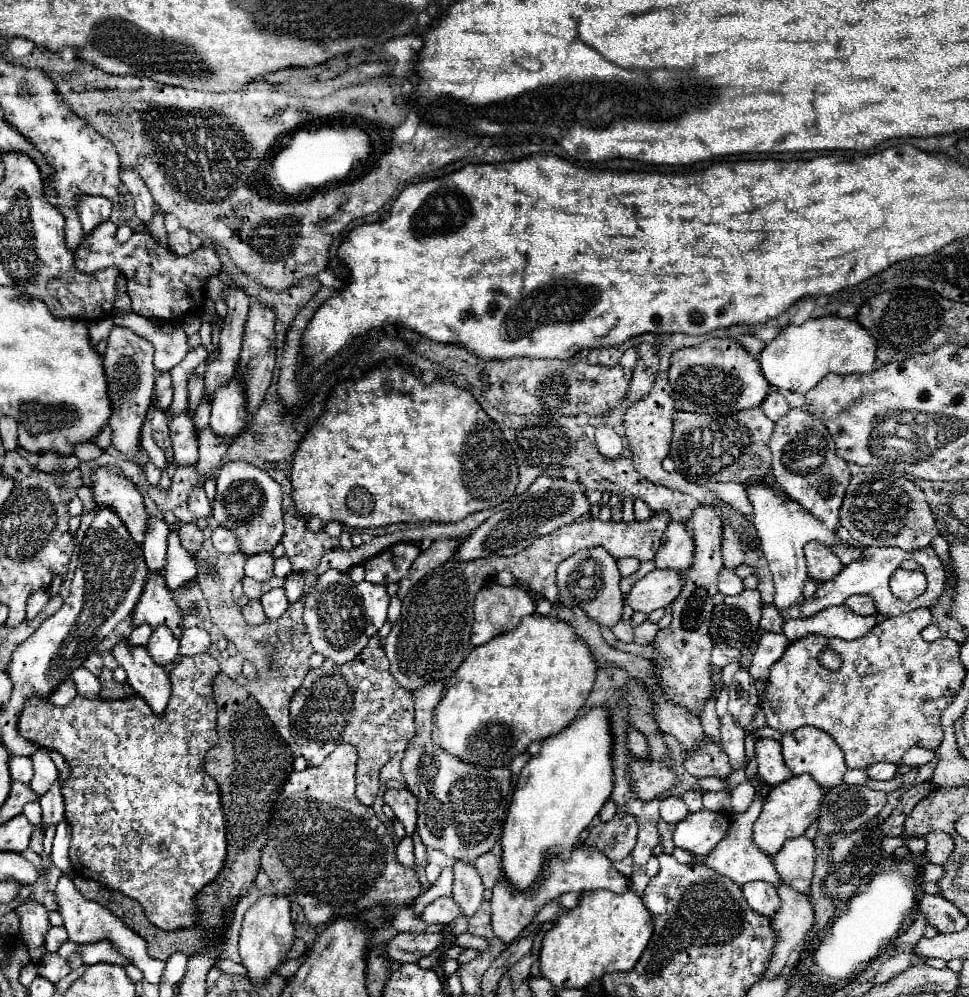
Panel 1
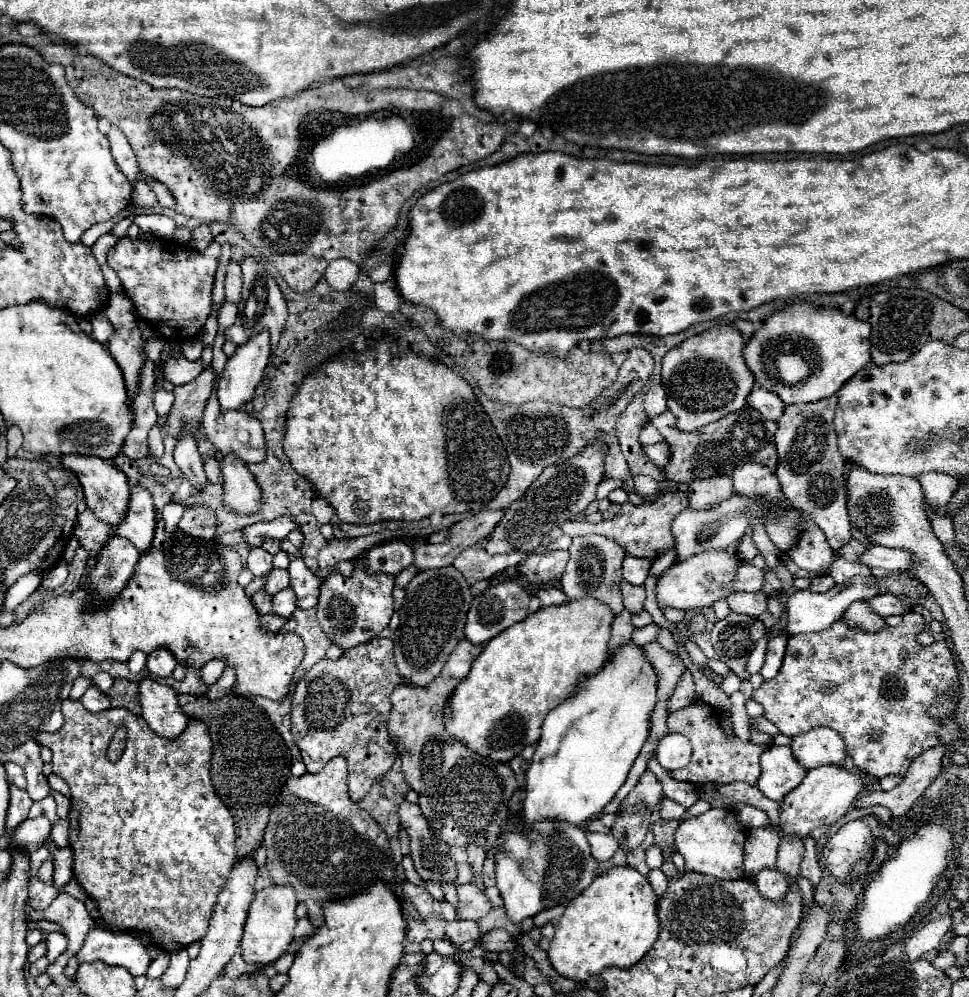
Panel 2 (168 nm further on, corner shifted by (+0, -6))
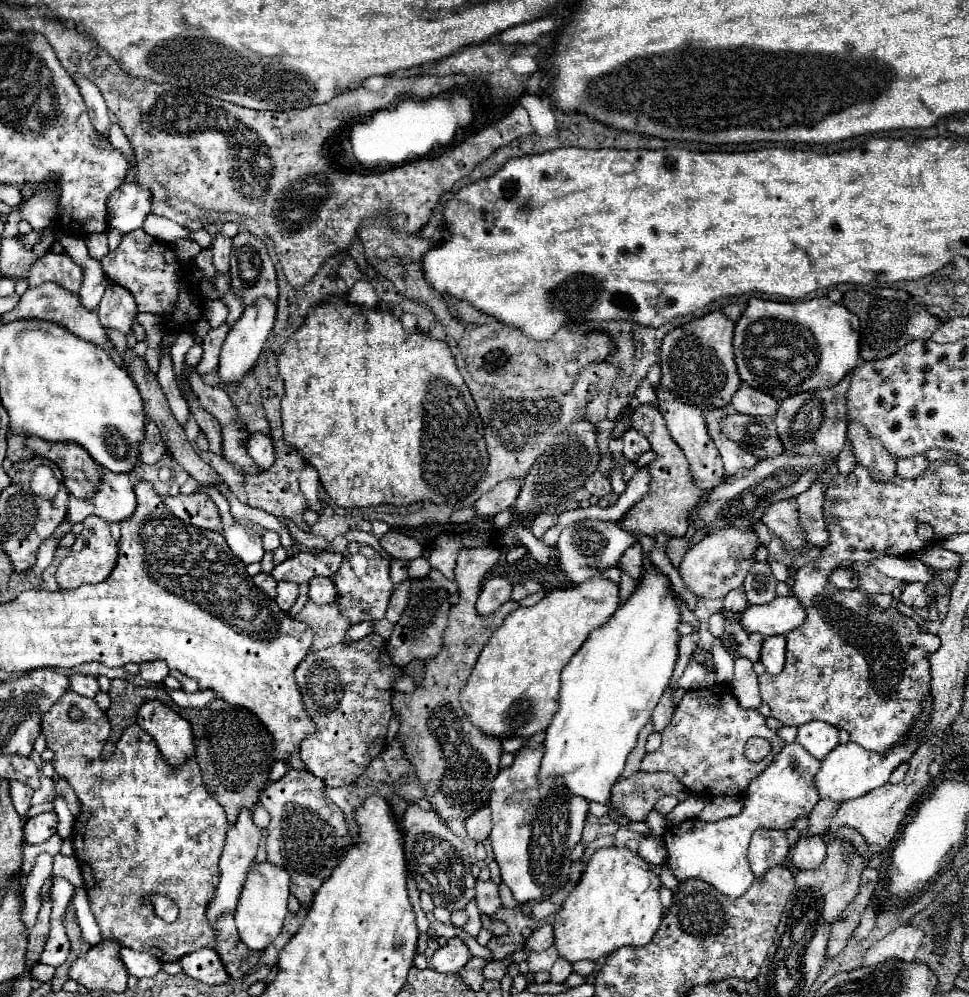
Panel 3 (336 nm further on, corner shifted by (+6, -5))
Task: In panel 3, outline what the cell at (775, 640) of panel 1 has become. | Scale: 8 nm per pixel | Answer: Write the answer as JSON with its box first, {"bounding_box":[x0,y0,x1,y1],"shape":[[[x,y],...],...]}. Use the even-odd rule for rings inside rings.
{"bounding_box":[760,636,786,674],"shape":[[[768,636],[762,644],[760,662],[766,666],[768,674],[778,674],[786,662],[786,636]]]}

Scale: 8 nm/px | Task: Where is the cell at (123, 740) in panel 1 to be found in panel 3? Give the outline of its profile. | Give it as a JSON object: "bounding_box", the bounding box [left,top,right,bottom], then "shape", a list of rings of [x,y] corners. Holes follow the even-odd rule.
{"bounding_box":[42,690,262,978],"shape":[[[68,690],[52,708],[42,716],[42,728],[48,740],[48,748],[54,750],[54,768],[58,776],[64,776],[76,790],[82,812],[74,822],[74,850],[82,866],[84,886],[88,890],[88,900],[96,922],[102,930],[102,938],[118,940],[122,946],[142,952],[152,952],[162,962],[176,962],[198,948],[212,948],[218,952],[230,978],[244,978],[256,966],[262,952],[248,950],[242,944],[237,932],[233,914],[224,914],[218,922],[210,924],[206,910],[214,898],[220,872],[218,860],[224,848],[228,820],[222,806],[206,792],[200,776],[198,762],[192,758],[182,768],[170,768],[158,752],[152,736],[144,732],[138,724],[124,730],[124,736],[118,740],[114,756],[108,762],[100,760],[100,752],[108,738],[108,716],[96,706],[92,698],[84,698]],[[78,706],[82,710],[80,720],[70,718],[70,708]],[[150,892],[162,892],[170,896],[178,908],[180,916],[176,922],[166,924],[162,918],[150,910],[144,902],[144,896]]]}

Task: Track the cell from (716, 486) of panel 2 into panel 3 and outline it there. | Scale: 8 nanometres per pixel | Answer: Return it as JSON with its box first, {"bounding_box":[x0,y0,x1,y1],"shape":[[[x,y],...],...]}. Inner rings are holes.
{"bounding_box":[654,384,724,490],"shape":[[[656,384],[654,390],[656,390],[658,404],[660,404],[660,412],[662,412],[662,416],[666,418],[668,430],[670,430],[672,438],[678,442],[678,446],[682,448],[682,452],[686,454],[696,484],[698,484],[702,490],[712,490],[714,486],[718,486],[718,484],[722,482],[724,468],[722,468],[722,460],[720,460],[720,456],[718,456],[718,450],[714,448],[714,442],[710,440],[710,434],[708,434],[708,430],[706,430],[706,420],[704,420],[702,410],[700,410],[698,406],[694,406],[694,404],[682,400],[682,398],[678,398],[676,394],[672,394],[672,392],[670,392],[668,388],[664,388],[662,384]]]}

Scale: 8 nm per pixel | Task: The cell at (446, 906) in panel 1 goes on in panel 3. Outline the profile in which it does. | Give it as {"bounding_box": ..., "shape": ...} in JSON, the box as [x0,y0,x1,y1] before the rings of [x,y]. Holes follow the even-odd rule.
{"bounding_box":[476,880,502,914],"shape":[[[492,880],[476,882],[476,900],[478,900],[478,908],[484,914],[494,914],[498,908],[502,908],[502,900],[498,894],[498,884],[494,884]]]}

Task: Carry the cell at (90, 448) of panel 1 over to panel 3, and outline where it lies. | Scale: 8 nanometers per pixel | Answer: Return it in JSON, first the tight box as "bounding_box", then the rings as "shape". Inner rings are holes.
{"bounding_box":[164,492,220,530],"shape":[[[196,492],[190,496],[166,496],[164,504],[170,508],[170,512],[174,516],[178,516],[182,522],[198,526],[198,528],[208,528],[208,530],[220,530],[220,516],[218,516],[218,508],[212,502],[210,496],[206,496],[204,492]]]}

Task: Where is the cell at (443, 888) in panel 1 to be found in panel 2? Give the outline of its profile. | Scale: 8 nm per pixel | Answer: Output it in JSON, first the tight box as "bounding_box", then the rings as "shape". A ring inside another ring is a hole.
{"bounding_box":[454,863,472,885],"shape":[[[458,863],[456,865],[456,871],[458,871],[458,877],[454,881],[454,885],[462,885],[462,883],[470,883],[472,881],[472,869],[468,867],[468,863]]]}

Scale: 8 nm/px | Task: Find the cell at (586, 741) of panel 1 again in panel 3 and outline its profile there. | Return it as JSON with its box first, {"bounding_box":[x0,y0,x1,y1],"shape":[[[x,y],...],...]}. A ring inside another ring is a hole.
{"bounding_box":[540,572,682,804],"shape":[[[642,572],[632,596],[622,602],[616,612],[608,618],[606,624],[602,624],[600,628],[592,630],[588,640],[582,644],[582,648],[576,652],[576,656],[572,656],[572,660],[566,664],[566,668],[562,670],[562,688],[560,688],[560,710],[554,714],[554,720],[552,724],[548,726],[546,730],[546,738],[544,738],[544,746],[546,746],[546,752],[544,752],[544,758],[542,758],[542,766],[540,766],[540,780],[548,778],[548,776],[560,776],[564,778],[566,786],[570,792],[586,798],[588,802],[602,802],[606,804],[610,800],[610,790],[612,786],[616,784],[618,776],[622,774],[624,770],[624,762],[626,762],[626,756],[630,754],[630,750],[636,746],[636,736],[640,732],[640,728],[652,718],[652,710],[656,708],[660,696],[664,694],[664,688],[668,686],[668,680],[672,676],[672,670],[674,670],[674,664],[676,664],[676,658],[678,658],[678,640],[680,640],[680,634],[678,634],[678,626],[682,624],[682,614],[680,614],[680,598],[676,596],[676,592],[670,588],[670,580],[664,572]]]}

